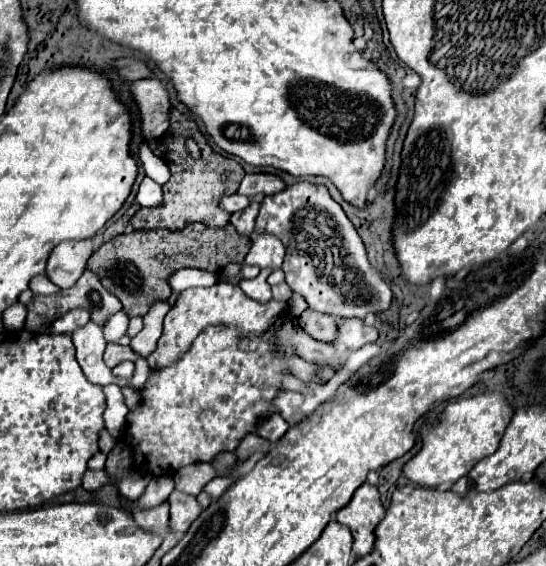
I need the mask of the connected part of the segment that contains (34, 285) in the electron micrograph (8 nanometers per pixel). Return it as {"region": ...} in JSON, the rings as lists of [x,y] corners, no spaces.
{"region":[[[46,275],[32,277],[32,281],[30,281],[30,289],[32,289],[36,295],[52,295],[52,293],[58,293],[58,291],[60,291],[60,289],[46,277]]]}

